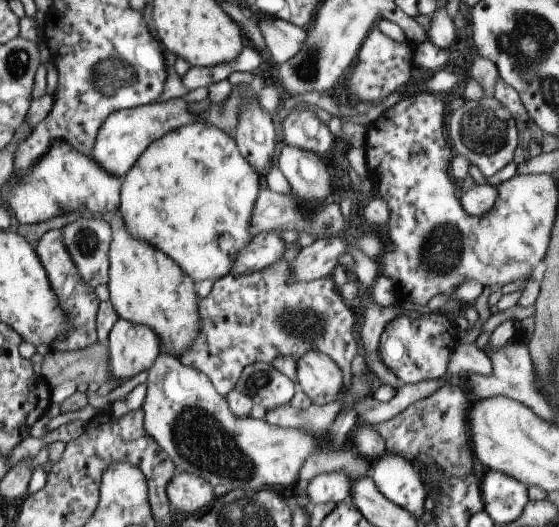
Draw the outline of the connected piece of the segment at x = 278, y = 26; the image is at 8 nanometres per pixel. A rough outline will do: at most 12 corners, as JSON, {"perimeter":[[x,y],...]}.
{"perimeter":[[279,18],[256,24],[279,65],[301,50],[305,29]]}

